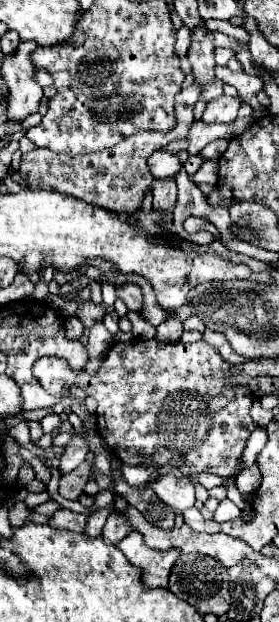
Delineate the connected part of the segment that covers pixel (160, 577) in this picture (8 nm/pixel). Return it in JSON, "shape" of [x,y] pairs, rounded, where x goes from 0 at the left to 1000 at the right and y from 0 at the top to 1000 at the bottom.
{"shape":[[[470,854],[434,873],[419,873],[419,879],[441,886],[441,892],[462,899],[462,905],[498,912],[513,941],[541,944],[541,947],[599,944],[606,918],[613,918],[620,905],[634,902],[634,895],[649,892],[642,886],[570,889],[570,886],[534,883],[491,854]]]}

